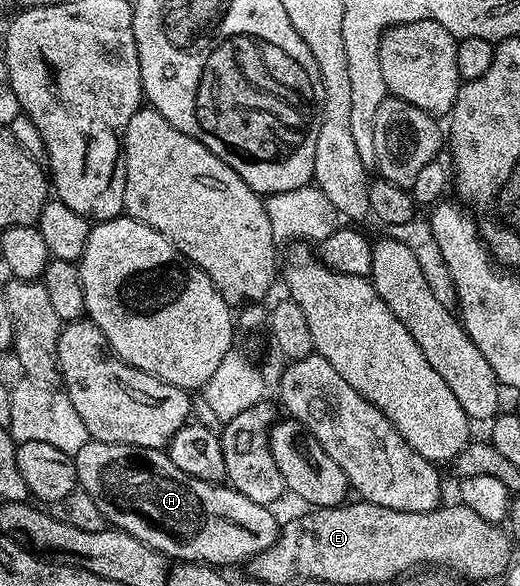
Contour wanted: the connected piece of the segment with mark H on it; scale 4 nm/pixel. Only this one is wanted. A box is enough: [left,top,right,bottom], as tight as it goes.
[73,438,281,569]

